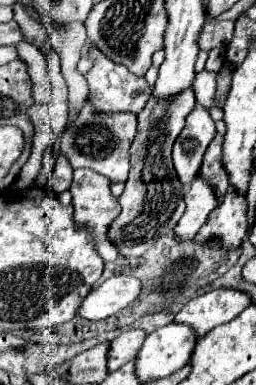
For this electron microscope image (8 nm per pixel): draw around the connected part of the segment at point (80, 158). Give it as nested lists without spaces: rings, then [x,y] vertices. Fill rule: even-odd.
[[[89,99],[83,101],[81,109],[77,111],[77,117],[73,123],[67,123],[67,129],[61,135],[59,151],[69,157],[73,169],[77,167],[89,167],[111,181],[125,181],[129,171],[129,147],[133,143],[137,129],[137,117],[133,113],[111,113],[111,115],[99,115],[95,107],[89,103]]]

